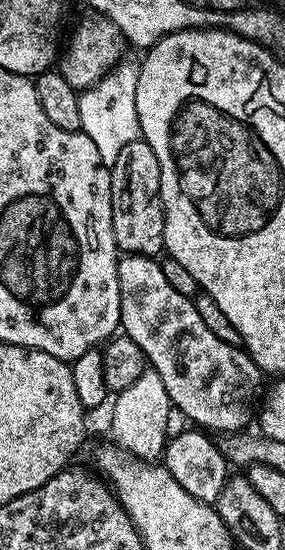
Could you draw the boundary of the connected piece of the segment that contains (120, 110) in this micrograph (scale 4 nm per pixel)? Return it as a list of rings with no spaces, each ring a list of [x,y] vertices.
[[[133,64],[133,66],[124,65],[117,65],[114,72],[110,72],[105,78],[98,80],[80,94],[80,105],[82,107],[80,130],[86,136],[90,136],[90,140],[94,140],[94,144],[98,144],[98,156],[102,156],[102,160],[110,168],[114,164],[114,160],[118,160],[118,152],[122,152],[122,148],[126,148],[126,144],[137,141],[141,137],[140,121],[136,111],[136,93],[138,92],[140,67],[136,64]]]

